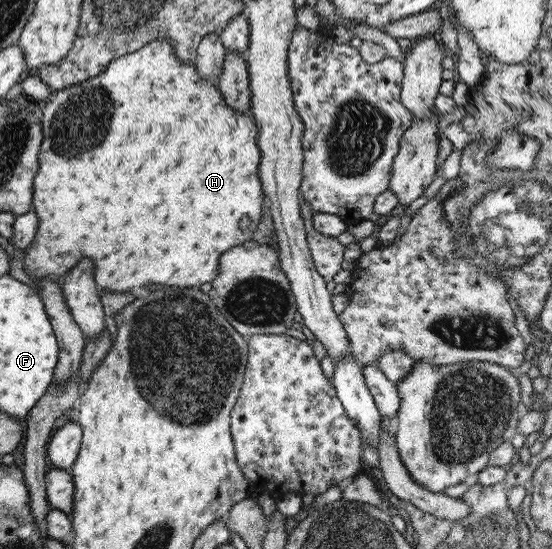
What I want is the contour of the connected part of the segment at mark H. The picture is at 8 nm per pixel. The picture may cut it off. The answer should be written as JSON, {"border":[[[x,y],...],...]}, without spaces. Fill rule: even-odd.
{"border":[[[158,39],[157,41],[150,41],[145,45],[142,45],[134,52],[119,55],[118,58],[111,60],[101,73],[98,73],[92,78],[87,78],[85,81],[79,82],[78,84],[54,91],[52,100],[46,101],[44,103],[44,107],[41,109],[41,117],[39,118],[42,138],[37,154],[38,168],[36,169],[36,174],[33,178],[31,196],[31,211],[36,214],[37,228],[32,242],[28,247],[21,251],[23,270],[30,276],[30,278],[43,279],[44,277],[52,277],[53,279],[60,280],[64,272],[68,272],[70,268],[74,268],[74,264],[76,264],[76,258],[88,256],[88,258],[92,258],[92,260],[94,260],[94,282],[96,282],[96,286],[100,288],[100,292],[102,292],[102,290],[112,290],[112,292],[128,292],[128,290],[130,290],[130,288],[134,288],[134,286],[146,286],[146,284],[198,287],[200,284],[204,284],[204,282],[208,281],[210,282],[216,278],[216,275],[218,274],[218,256],[220,256],[222,252],[226,252],[226,250],[229,248],[238,246],[243,242],[249,242],[250,240],[253,240],[252,235],[254,235],[254,230],[259,225],[259,211],[262,201],[264,200],[264,195],[262,194],[261,184],[258,178],[258,167],[261,150],[256,144],[256,139],[257,134],[259,133],[259,129],[250,116],[232,110],[226,104],[226,102],[223,101],[223,96],[217,89],[216,84],[214,84],[210,79],[201,79],[198,76],[194,62],[180,62],[179,58],[175,55],[175,48],[171,45],[171,41],[172,40],[170,39]]]}

